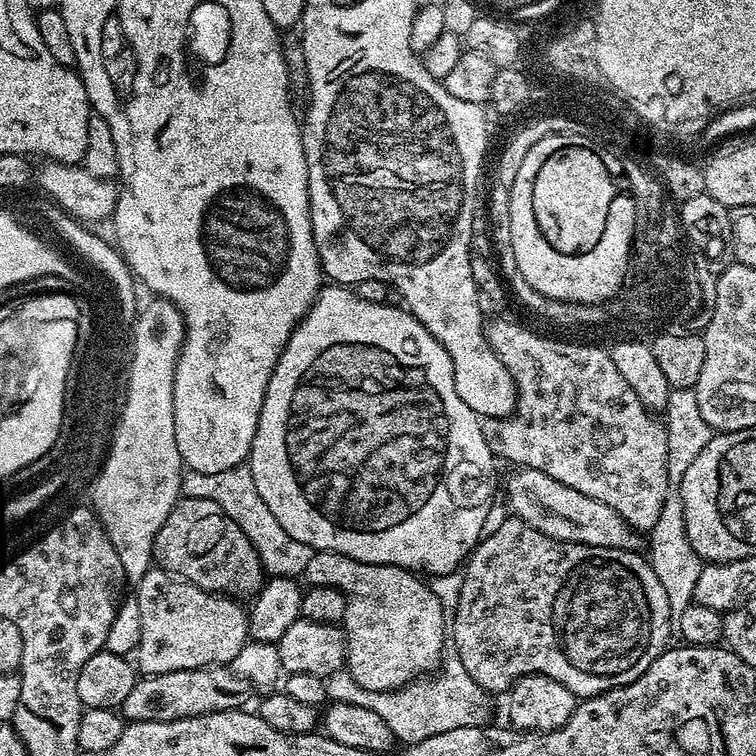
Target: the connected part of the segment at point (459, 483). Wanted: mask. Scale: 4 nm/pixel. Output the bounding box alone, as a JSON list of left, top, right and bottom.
[250,286,498,578]

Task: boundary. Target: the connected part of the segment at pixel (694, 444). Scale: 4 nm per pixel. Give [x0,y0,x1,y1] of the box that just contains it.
[649,388,714,621]

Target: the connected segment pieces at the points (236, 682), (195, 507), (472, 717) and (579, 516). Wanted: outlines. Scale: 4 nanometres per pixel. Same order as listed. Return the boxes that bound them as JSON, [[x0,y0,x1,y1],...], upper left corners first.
[[119,664,254,722],[152,496,266,598],[326,654,486,744],[507,468,635,549]]

